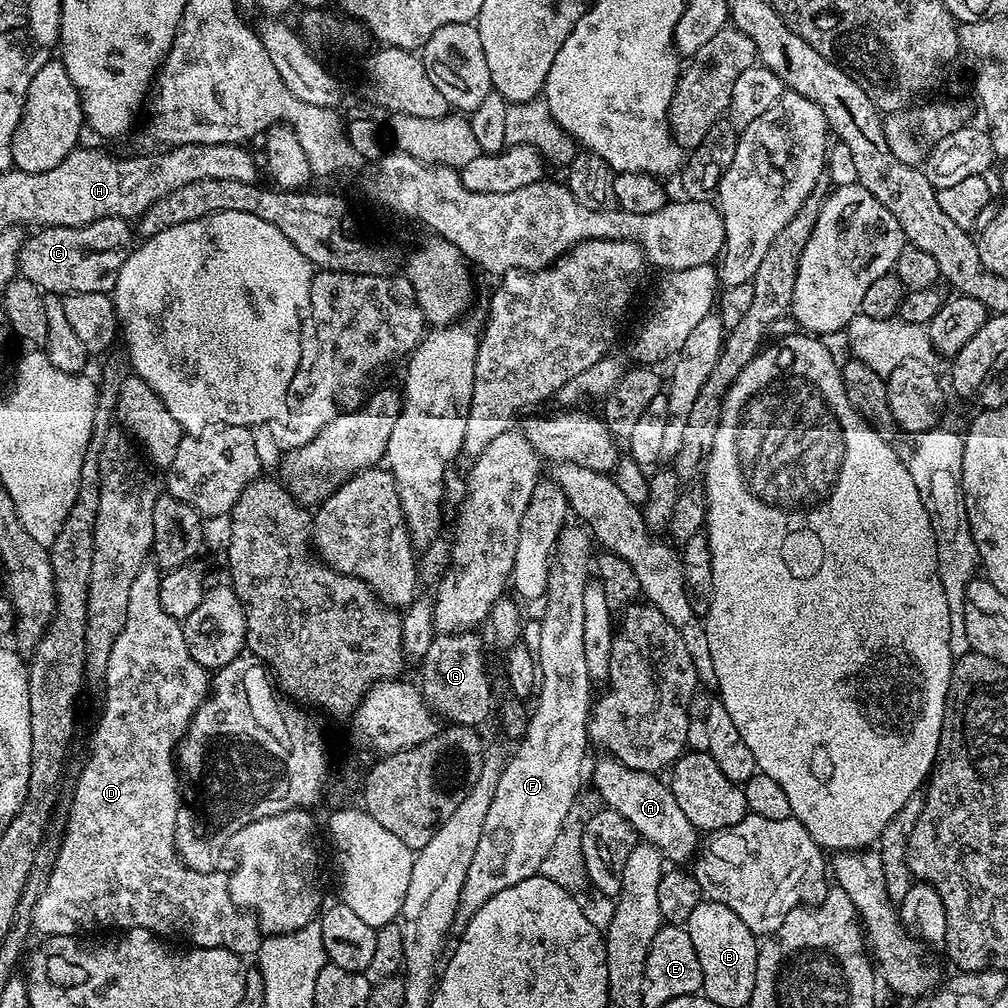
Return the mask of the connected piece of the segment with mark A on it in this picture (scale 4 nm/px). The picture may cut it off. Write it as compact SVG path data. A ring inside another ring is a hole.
M607 754L601 755L601 757L601 760L593 768L591 765L590 776L592 772L592 784L596 787L597 794L604 799L603 803L618 814L622 814L622 818L626 818L626 822L630 822L630 826L636 831L637 837L643 843L655 846L665 861L671 862L676 866L683 865L685 863L683 860L691 861L698 851L702 836L690 822L690 818L686 818L686 814L682 814L671 787L665 781L663 784L659 775L643 772L642 770L634 770L630 766L626 766L621 760L616 760L613 756Z

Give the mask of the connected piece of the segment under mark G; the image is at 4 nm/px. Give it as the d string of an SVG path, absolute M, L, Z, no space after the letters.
M471 630L433 635L430 650L426 650L419 665L420 676L424 679L424 699L431 704L433 712L443 719L445 716L448 719L445 721L452 724L480 726L480 723L494 712L493 677L488 676L488 664L484 661L484 644L476 634Z

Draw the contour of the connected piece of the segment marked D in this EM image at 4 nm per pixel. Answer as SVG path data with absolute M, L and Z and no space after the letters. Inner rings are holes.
M147 562L141 566L138 570L137 577L130 583L130 594L127 599L126 607L126 620L125 625L122 626L121 633L118 634L116 641L113 644L113 648L109 652L109 662L106 666L103 675L102 682L104 682L104 713L100 716L100 721L96 724L96 733L92 736L92 745L88 748L88 757L84 760L84 765L80 768L80 773L76 776L76 785L72 788L72 801L68 804L68 817L64 820L64 833L60 836L60 849L55 849L52 857L52 869L48 875L48 881L44 887L43 894L38 898L38 902L32 907L32 928L35 931L41 932L41 937L47 938L49 936L76 936L81 934L80 932L92 932L95 928L112 928L108 930L127 930L129 928L145 928L148 932L155 932L157 936L161 938L173 938L177 936L177 941L183 942L188 946L195 946L197 948L228 948L231 952L235 952L237 956L241 958L249 958L248 956L255 957L260 950L260 942L262 939L262 933L260 925L257 924L255 916L251 912L236 907L236 904L232 901L232 895L230 894L230 886L228 885L228 876L225 873L220 873L219 870L213 870L211 872L199 872L193 868L188 868L180 860L180 856L176 853L176 819L180 813L182 807L182 781L178 775L178 765L176 763L176 750L182 737L184 737L184 731L188 729L188 723L194 718L196 711L203 705L204 701L209 699L210 696L210 683L208 684L208 676L210 676L209 669L204 668L198 662L194 662L194 658L190 654L190 650L186 646L186 638L184 637L184 630L181 621L170 618L170 614L166 614L166 610L162 610L160 605L160 599L158 598L158 590L160 589L160 577L162 575L161 569L157 567L155 563Z

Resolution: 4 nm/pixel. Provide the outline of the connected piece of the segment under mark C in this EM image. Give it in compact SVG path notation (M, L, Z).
M107 216L84 224L81 228L59 228L56 225L41 227L24 240L19 250L17 271L28 281L34 282L44 293L52 292L56 295L86 291L111 293L116 285L117 269L111 268L108 264L88 264L84 255L87 252L116 252L124 247L127 249L133 243L132 232L134 236L133 225L131 228L128 224L131 223L123 216Z

